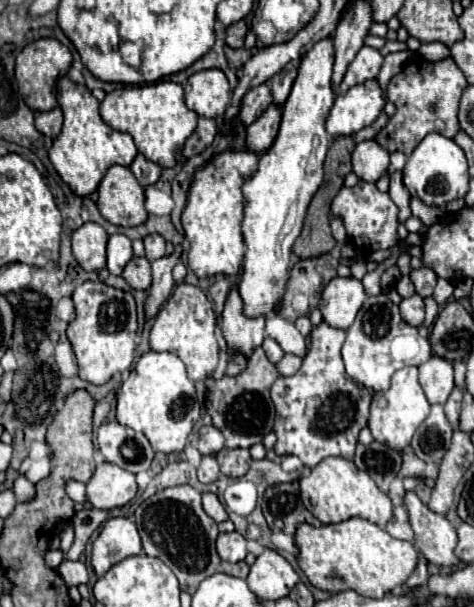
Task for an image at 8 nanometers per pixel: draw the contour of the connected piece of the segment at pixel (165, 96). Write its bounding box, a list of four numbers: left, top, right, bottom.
[99,81,197,167]

